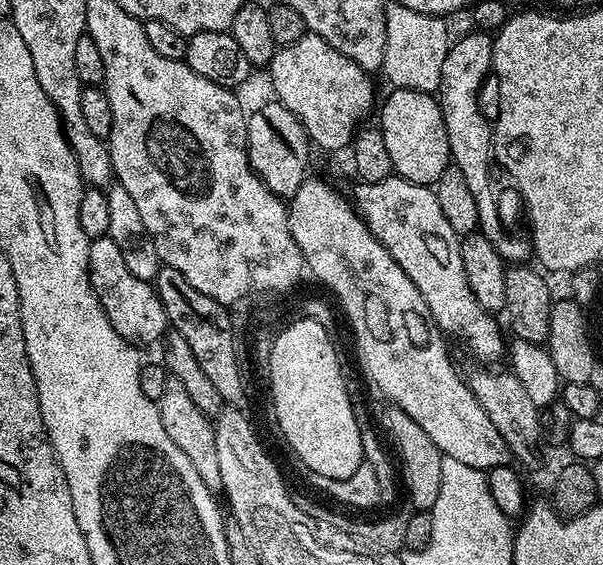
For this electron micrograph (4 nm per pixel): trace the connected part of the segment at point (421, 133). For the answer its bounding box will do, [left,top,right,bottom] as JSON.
[377,88,452,187]

